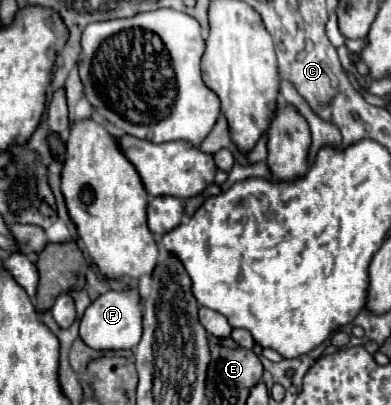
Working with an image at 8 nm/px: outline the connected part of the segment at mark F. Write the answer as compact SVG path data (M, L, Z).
M129 287L123 291L113 291L109 289L107 293L99 295L99 299L95 299L83 319L81 319L81 327L79 327L79 337L93 349L97 351L107 351L107 349L135 349L141 333L143 333L143 313L141 313L141 295L137 287Z

